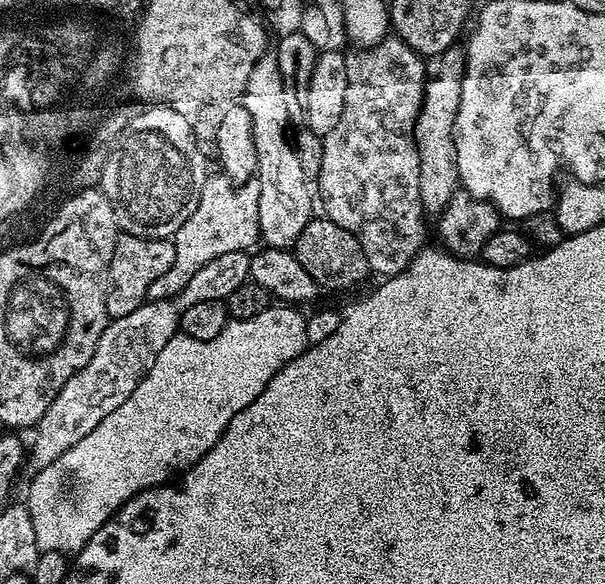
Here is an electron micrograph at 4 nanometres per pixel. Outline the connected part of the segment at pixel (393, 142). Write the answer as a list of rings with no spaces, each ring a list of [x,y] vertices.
[[[389,34],[384,39],[379,40],[373,48],[349,51],[345,58],[346,62],[346,100],[342,111],[342,118],[338,121],[338,126],[334,130],[322,137],[324,149],[322,150],[322,170],[314,178],[314,188],[318,193],[318,204],[324,207],[323,215],[329,220],[333,220],[342,230],[350,230],[354,238],[362,246],[362,254],[366,254],[366,262],[373,273],[377,272],[377,277],[387,278],[406,270],[410,262],[420,253],[420,249],[425,247],[424,240],[424,219],[426,213],[423,205],[420,204],[420,191],[418,190],[418,150],[416,149],[416,139],[413,136],[413,128],[416,125],[416,116],[420,112],[420,107],[424,101],[424,82],[426,79],[425,61],[406,42],[402,42],[400,37]]]

